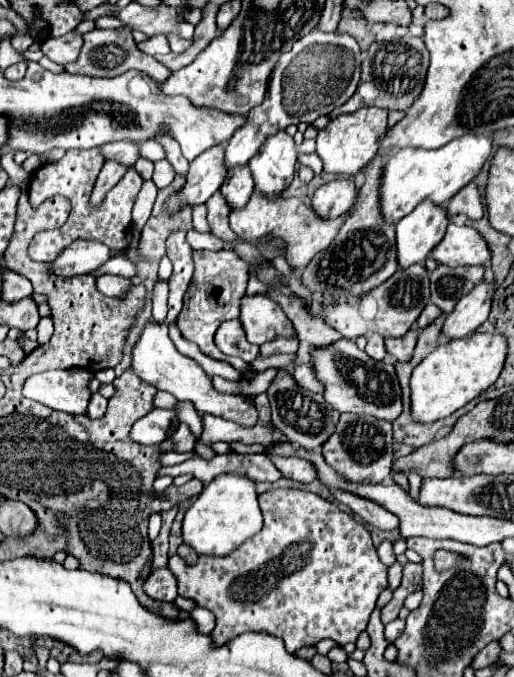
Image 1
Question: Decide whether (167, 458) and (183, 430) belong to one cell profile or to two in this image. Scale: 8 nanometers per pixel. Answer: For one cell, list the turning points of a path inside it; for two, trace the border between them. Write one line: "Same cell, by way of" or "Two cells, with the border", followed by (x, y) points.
Two cells, with the border (160, 453), (193, 453)

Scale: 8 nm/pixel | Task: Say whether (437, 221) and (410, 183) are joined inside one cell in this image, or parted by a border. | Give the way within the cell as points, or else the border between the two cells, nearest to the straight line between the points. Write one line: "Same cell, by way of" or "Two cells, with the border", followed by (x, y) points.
Two cells, with the border (395, 226), (400, 219), (403, 219), (408, 213), (413, 211), (413, 208), (416, 208), (424, 201), (430, 201), (430, 203), (445, 208)

